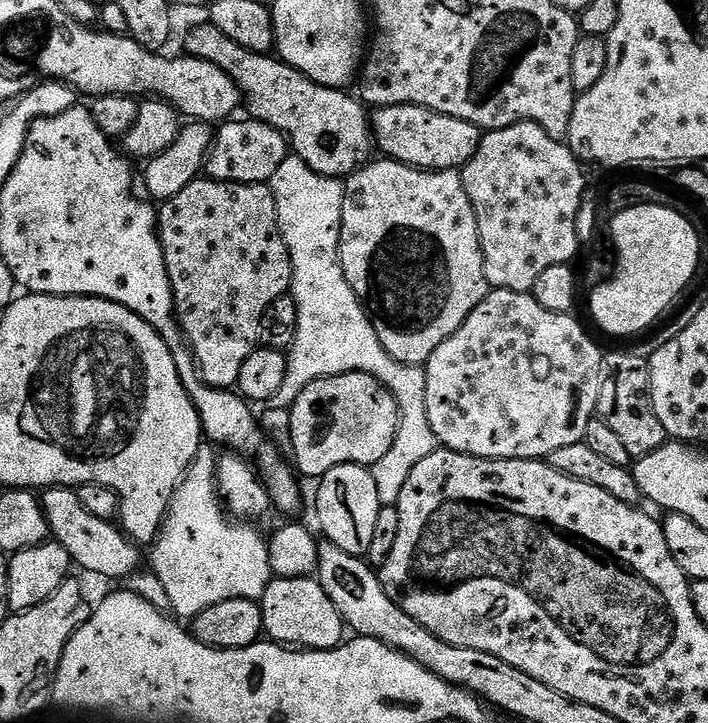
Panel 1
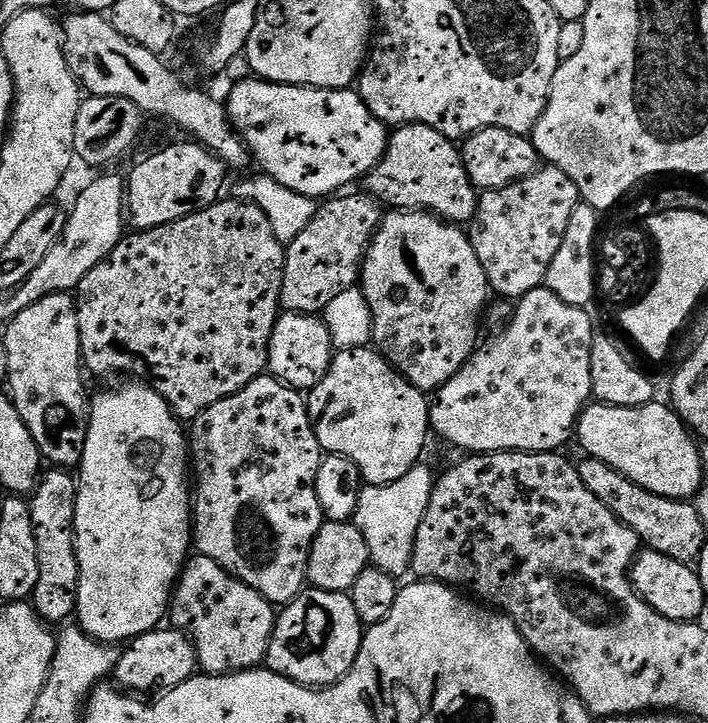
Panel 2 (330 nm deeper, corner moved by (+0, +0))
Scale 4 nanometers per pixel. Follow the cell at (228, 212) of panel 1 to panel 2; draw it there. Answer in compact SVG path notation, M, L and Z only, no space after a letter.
M221 198L216 203L200 212L190 214L173 224L151 228L145 232L139 230L125 235L111 254L86 278L82 278L80 287L74 293L76 302L76 317L80 331L80 355L82 364L89 373L104 376L107 372L125 372L125 377L135 378L152 388L172 408L176 419L181 422L191 422L199 418L214 402L222 402L222 398L230 398L230 394L238 394L250 382L265 375L268 366L268 351L270 338L276 325L276 317L281 315L280 291L282 290L282 274L284 273L285 245L278 242L274 234L274 226L270 226L270 218L258 207L243 198L228 200Z

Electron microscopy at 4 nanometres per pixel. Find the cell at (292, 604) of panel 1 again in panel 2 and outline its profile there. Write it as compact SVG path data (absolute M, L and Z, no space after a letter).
M309 587L283 605L277 615L268 643L267 667L306 688L327 688L329 684L338 683L354 666L365 631L349 593Z

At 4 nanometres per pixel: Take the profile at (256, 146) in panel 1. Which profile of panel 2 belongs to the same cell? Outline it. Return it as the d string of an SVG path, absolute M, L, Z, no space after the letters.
M187 142L188 144L168 144L165 148L160 148L157 152L152 152L149 154L145 160L140 160L132 168L132 173L127 173L126 176L126 216L130 221L131 227L133 229L145 232L151 228L157 228L158 226L166 226L167 224L173 224L175 220L181 220L186 218L190 214L195 212L200 212L204 208L209 208L212 204L216 203L217 200L221 199L225 195L224 183L228 180L228 175L230 175L230 169L228 165L224 164L212 153L208 148L205 148L203 144L199 142Z

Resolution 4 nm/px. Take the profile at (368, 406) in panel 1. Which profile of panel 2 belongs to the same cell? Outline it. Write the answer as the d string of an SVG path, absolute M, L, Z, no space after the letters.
M371 347L337 351L326 378L322 378L322 382L318 382L318 386L307 393L306 403L308 417L312 419L321 449L325 453L354 462L365 485L398 482L402 474L421 463L420 455L430 437L429 397L417 390Z

